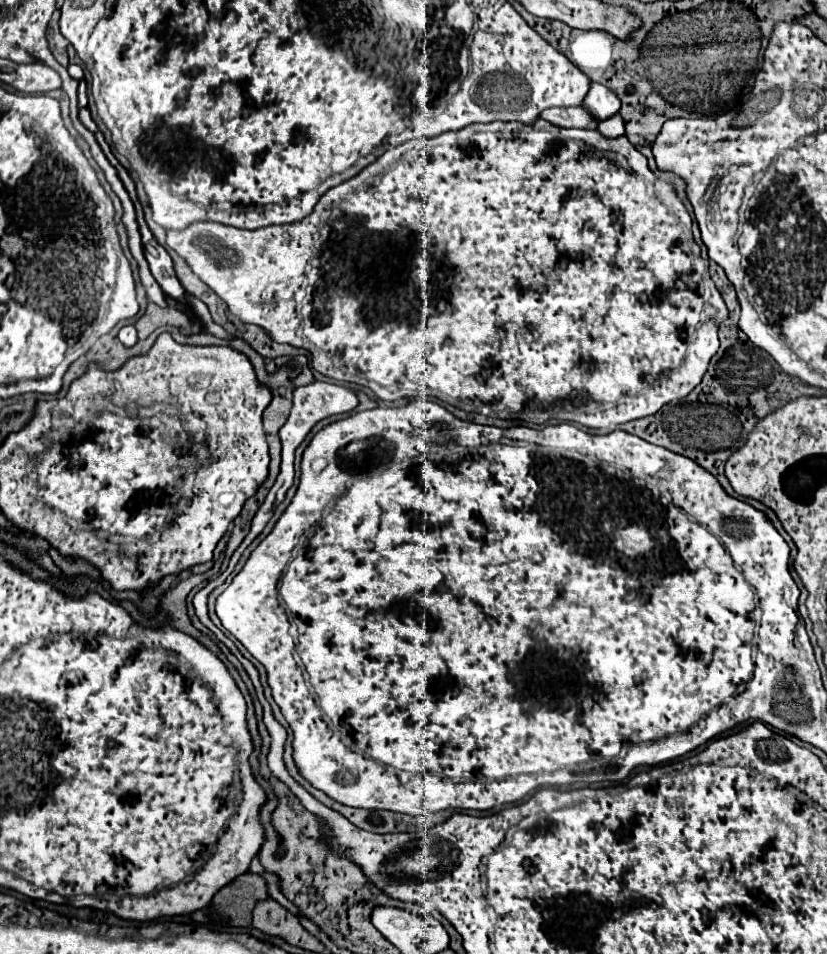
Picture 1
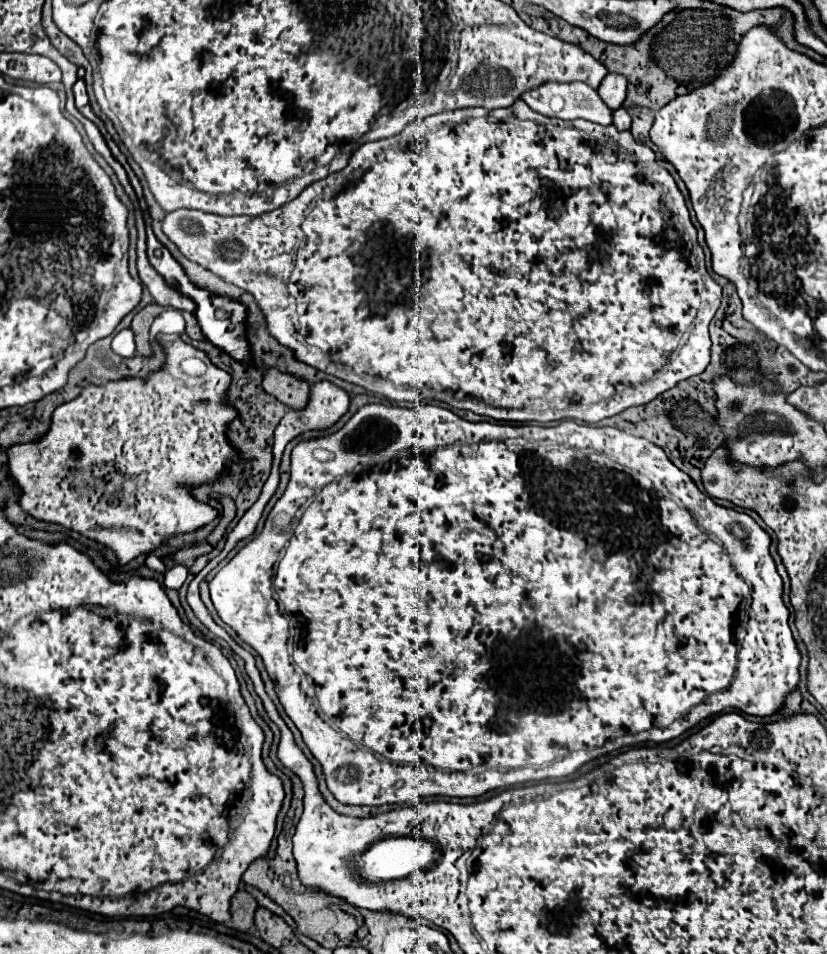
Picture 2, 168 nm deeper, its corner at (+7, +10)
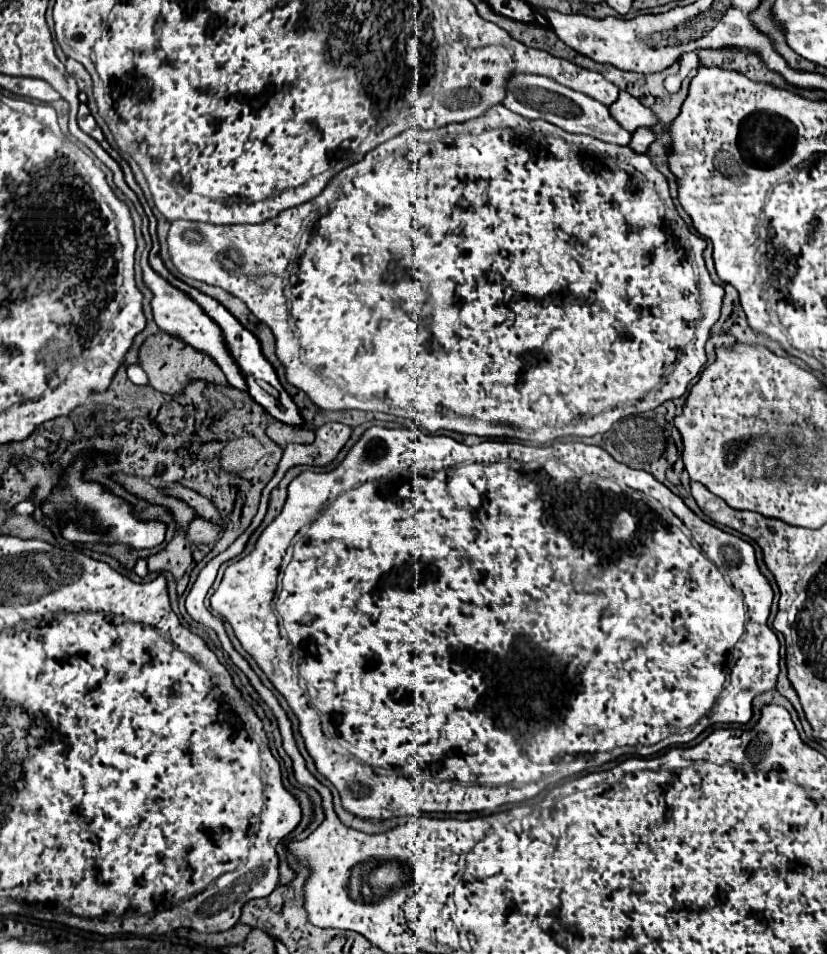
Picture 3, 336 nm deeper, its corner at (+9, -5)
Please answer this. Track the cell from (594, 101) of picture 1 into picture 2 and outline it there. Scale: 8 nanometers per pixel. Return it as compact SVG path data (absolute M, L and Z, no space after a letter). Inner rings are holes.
M608 74L604 84L600 84L600 88L598 88L598 94L606 102L606 106L612 110L616 110L624 104L626 92L628 92L628 80L622 74Z

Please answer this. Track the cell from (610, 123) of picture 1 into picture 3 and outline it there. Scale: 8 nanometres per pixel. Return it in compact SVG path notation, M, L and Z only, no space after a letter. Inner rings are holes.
M640 127L640 131L634 131L632 133L632 143L630 147L636 151L636 153L646 153L648 145L654 141L654 133L646 127Z

